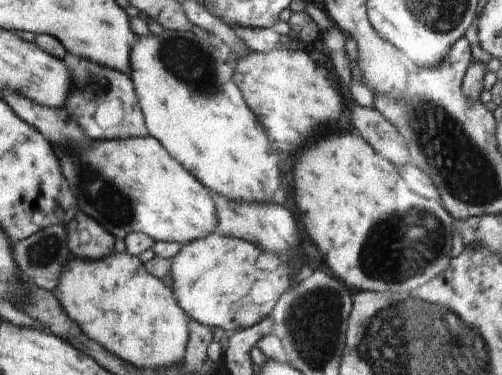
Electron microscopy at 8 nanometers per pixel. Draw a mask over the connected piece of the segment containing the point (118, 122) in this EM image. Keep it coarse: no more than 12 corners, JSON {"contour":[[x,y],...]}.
{"contour":[[67,52],[63,109],[91,140],[149,136],[128,74]]}

